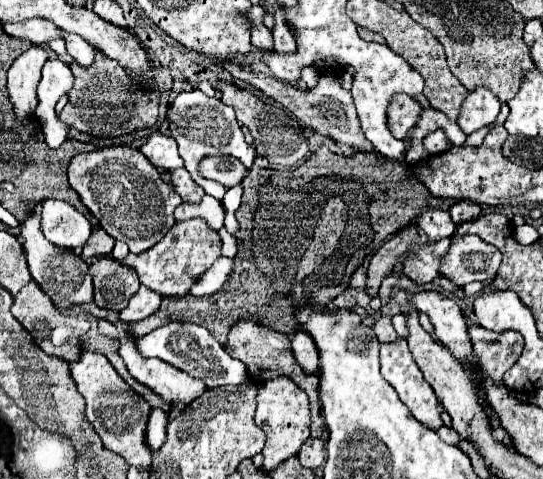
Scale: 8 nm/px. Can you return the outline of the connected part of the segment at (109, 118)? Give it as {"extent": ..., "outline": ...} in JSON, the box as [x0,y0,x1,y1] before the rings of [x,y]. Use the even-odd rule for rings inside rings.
{"extent":[58,52,160,136],"outline":[[[96,52],[96,62],[90,68],[72,66],[74,88],[68,92],[70,102],[58,114],[58,120],[74,130],[88,132],[92,136],[120,136],[134,128],[154,126],[158,118],[160,96],[156,92],[140,92],[128,72],[112,58]]]}

